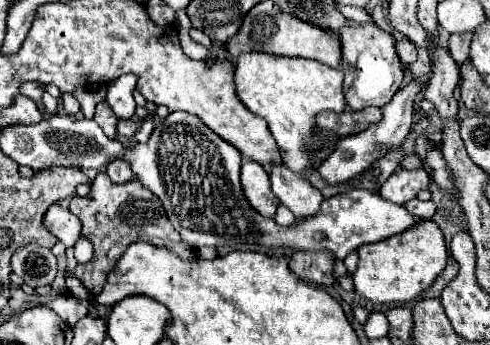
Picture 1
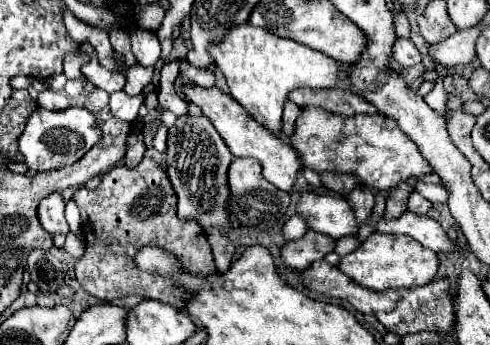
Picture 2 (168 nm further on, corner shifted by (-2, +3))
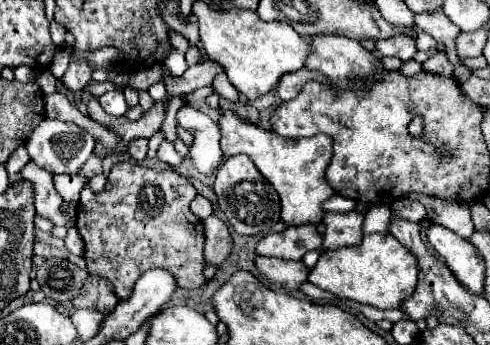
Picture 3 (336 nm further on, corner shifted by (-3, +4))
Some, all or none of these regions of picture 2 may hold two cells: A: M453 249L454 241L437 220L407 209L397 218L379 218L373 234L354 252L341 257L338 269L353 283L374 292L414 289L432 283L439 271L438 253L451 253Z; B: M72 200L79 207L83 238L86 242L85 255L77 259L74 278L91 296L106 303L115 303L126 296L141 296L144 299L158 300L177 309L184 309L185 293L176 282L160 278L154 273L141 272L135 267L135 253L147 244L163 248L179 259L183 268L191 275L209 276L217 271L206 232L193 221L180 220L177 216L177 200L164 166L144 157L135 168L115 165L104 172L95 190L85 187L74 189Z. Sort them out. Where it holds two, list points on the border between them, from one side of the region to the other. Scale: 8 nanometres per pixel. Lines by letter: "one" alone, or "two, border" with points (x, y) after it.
A: two, border (373, 232), (406, 234), (437, 253)
B: one

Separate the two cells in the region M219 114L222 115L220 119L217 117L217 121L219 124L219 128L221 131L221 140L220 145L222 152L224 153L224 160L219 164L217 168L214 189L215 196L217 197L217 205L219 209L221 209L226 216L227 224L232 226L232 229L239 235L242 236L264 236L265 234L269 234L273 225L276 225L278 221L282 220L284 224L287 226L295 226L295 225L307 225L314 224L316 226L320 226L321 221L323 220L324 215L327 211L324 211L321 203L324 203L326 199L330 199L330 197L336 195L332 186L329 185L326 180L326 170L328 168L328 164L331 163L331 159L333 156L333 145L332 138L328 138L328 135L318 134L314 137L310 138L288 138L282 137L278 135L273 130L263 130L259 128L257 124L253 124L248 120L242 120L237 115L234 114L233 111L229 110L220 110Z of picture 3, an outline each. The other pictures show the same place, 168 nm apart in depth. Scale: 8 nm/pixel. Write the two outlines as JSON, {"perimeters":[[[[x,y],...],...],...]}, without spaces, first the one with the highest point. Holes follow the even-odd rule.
{"perimeters":[[[[220,110],[219,114],[222,115],[220,119],[217,117],[219,128],[221,131],[220,145],[224,158],[231,157],[240,153],[248,154],[258,171],[266,177],[266,180],[271,183],[272,187],[278,193],[280,198],[280,220],[287,226],[307,225],[314,224],[320,226],[324,215],[321,203],[326,199],[336,195],[332,186],[326,180],[326,170],[328,164],[331,163],[333,156],[332,138],[328,135],[318,134],[310,138],[288,138],[278,135],[273,130],[263,130],[257,124],[253,124],[248,120],[242,120],[233,111]]],[[[248,154],[224,158],[217,168],[214,189],[217,205],[226,216],[227,224],[242,236],[264,236],[280,221],[280,198],[271,183],[258,171]]]]}

